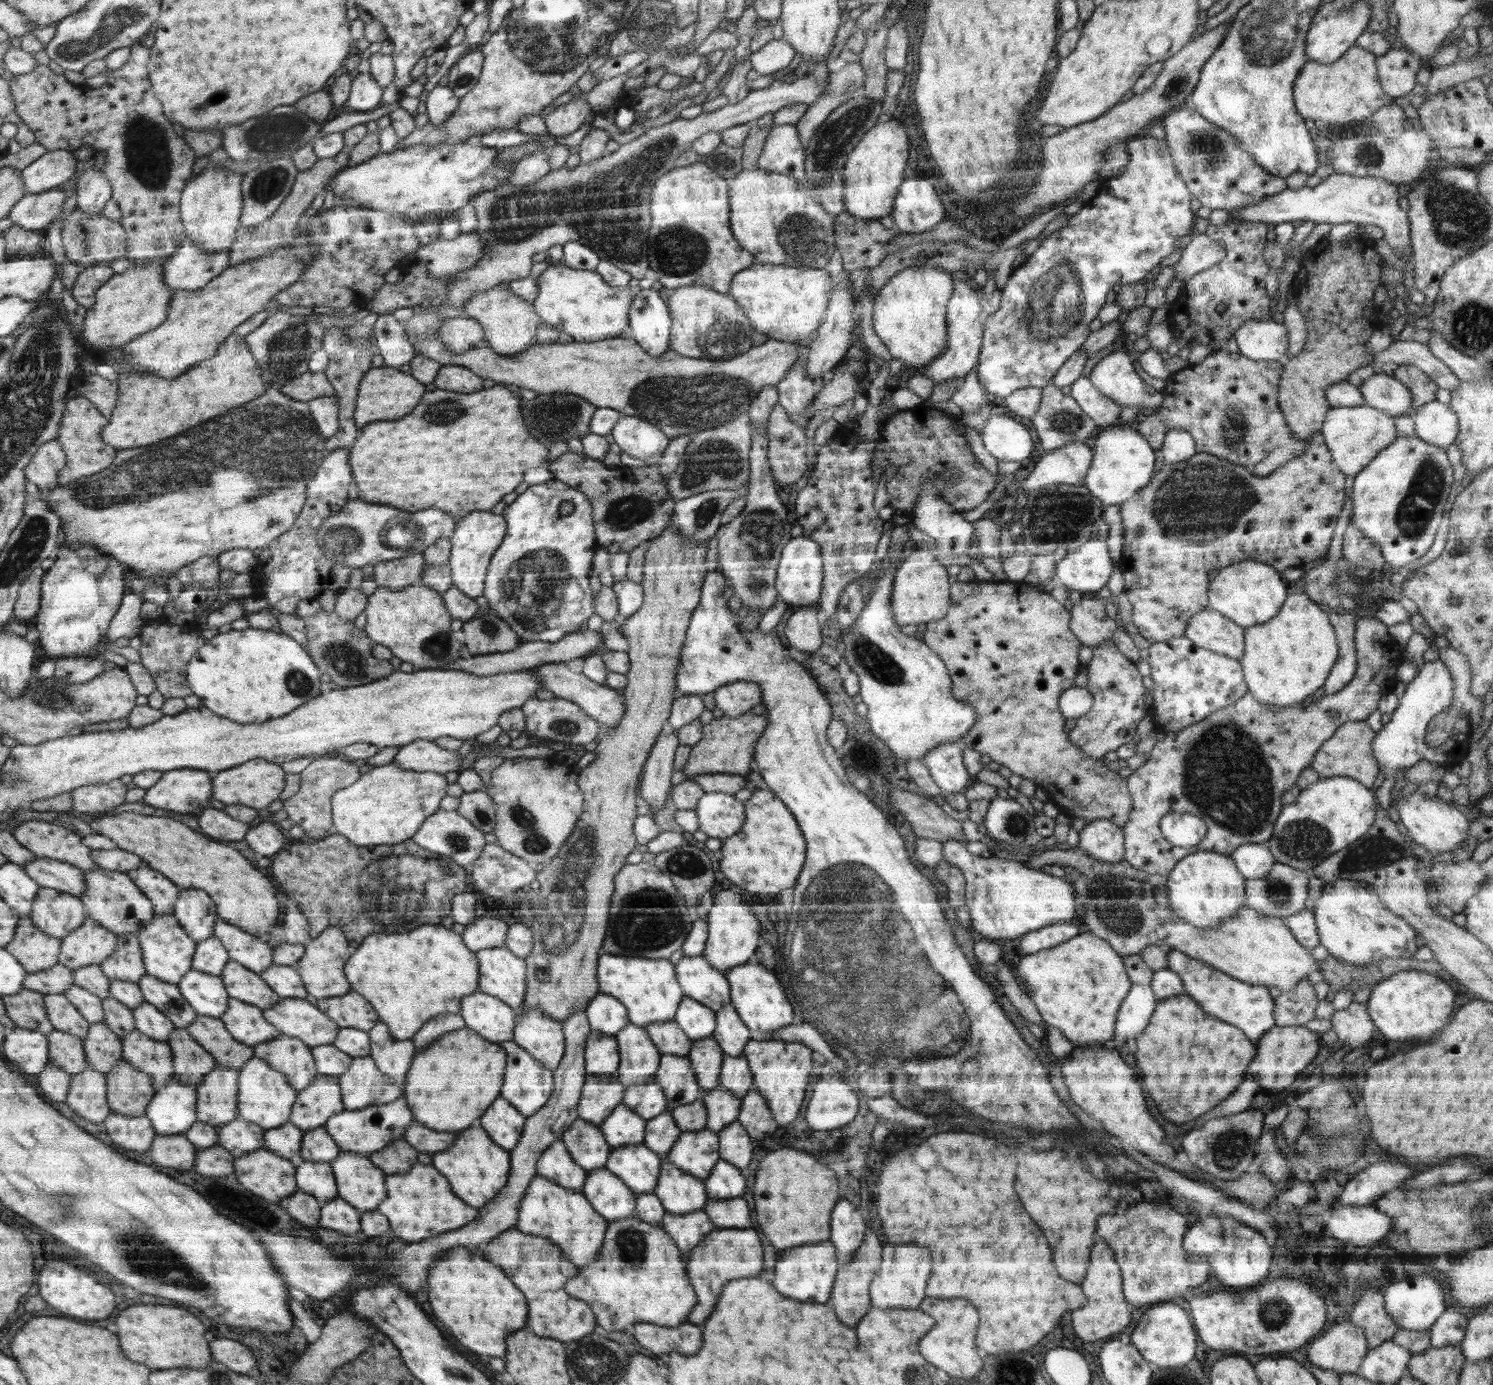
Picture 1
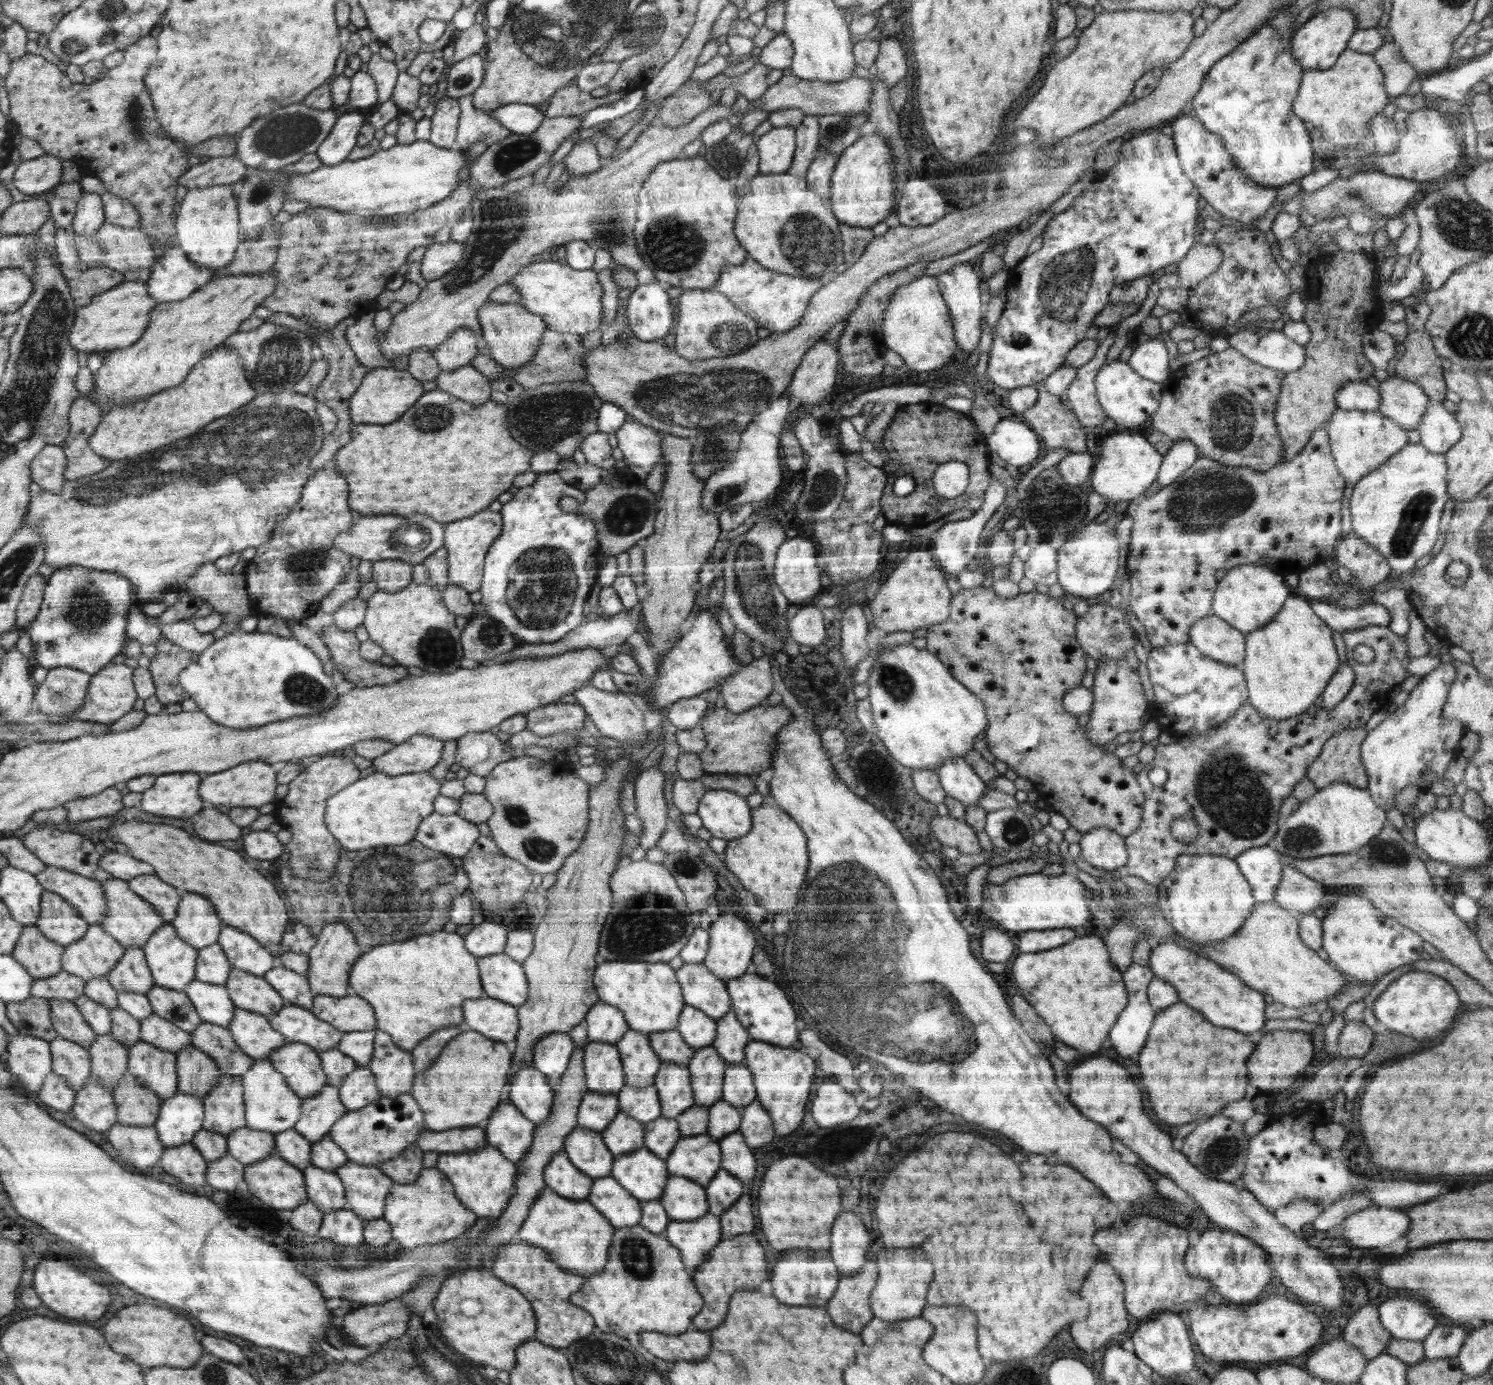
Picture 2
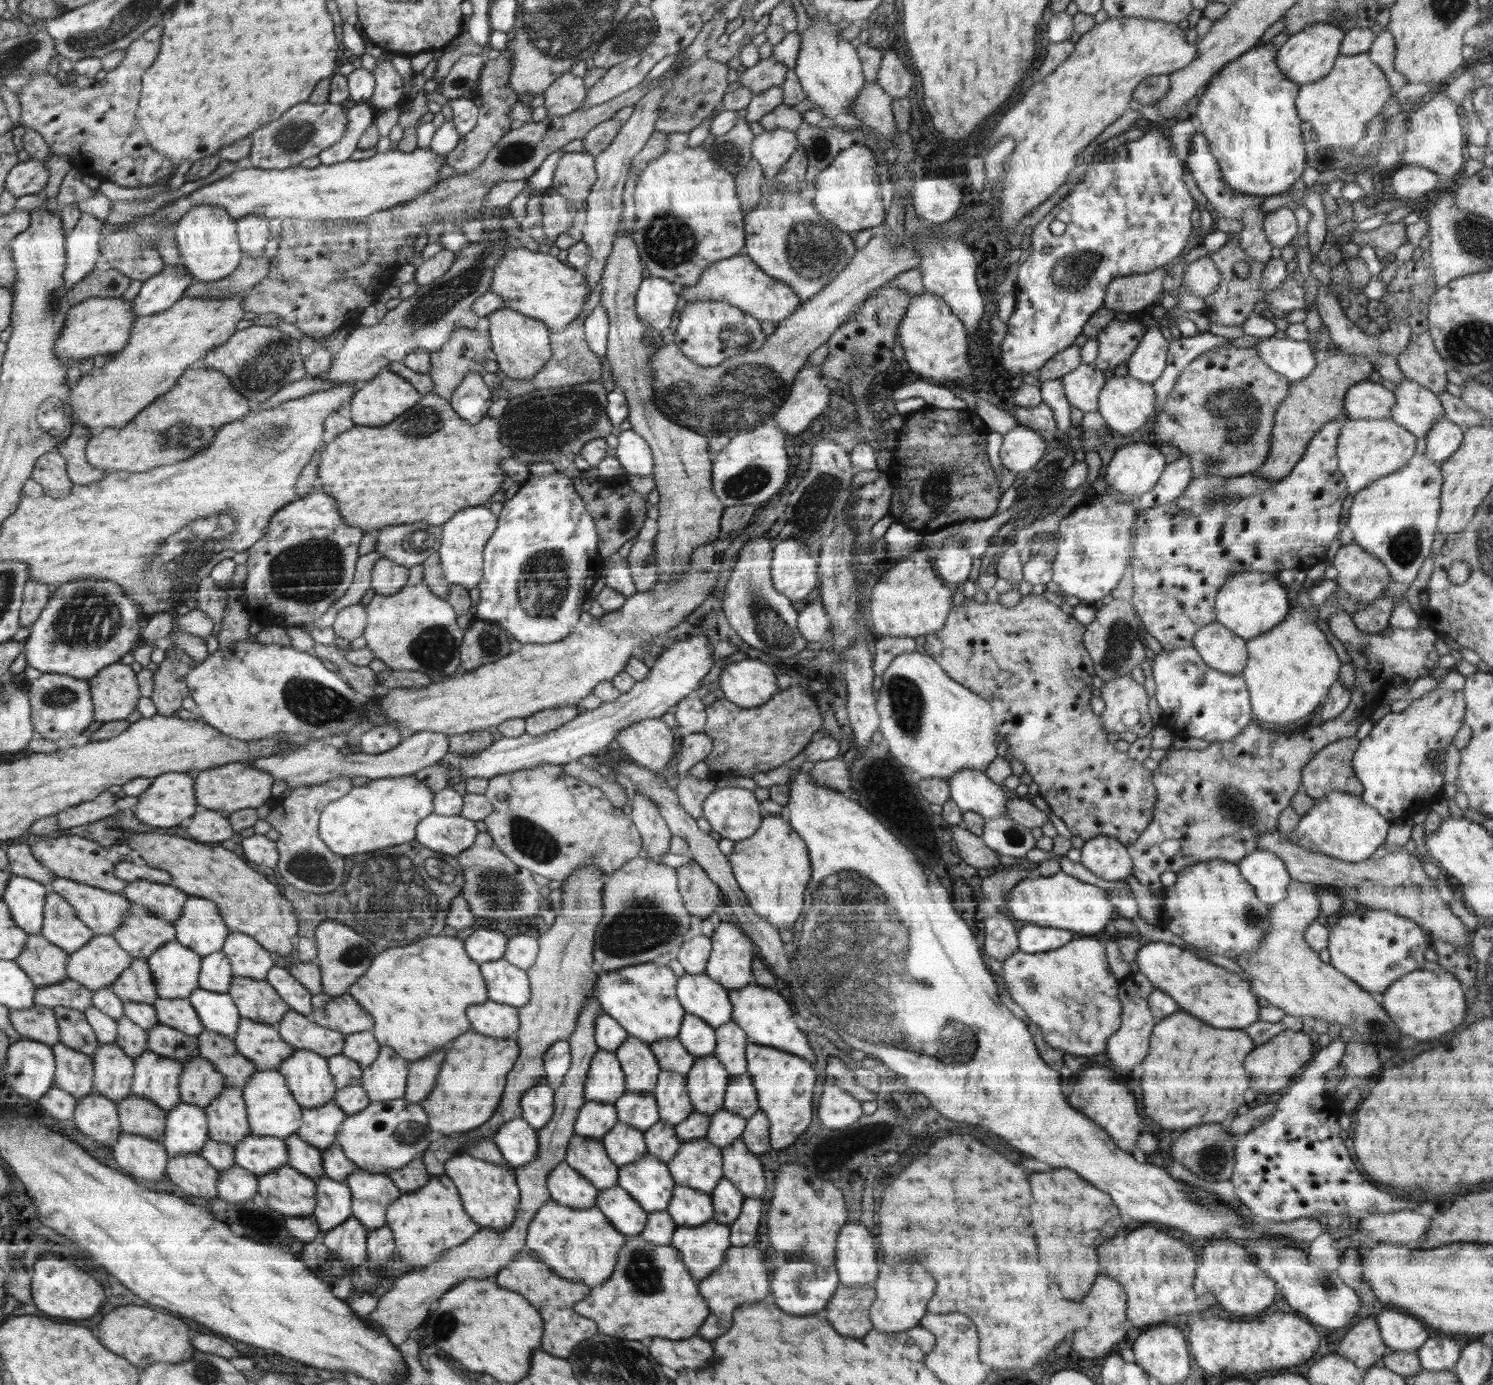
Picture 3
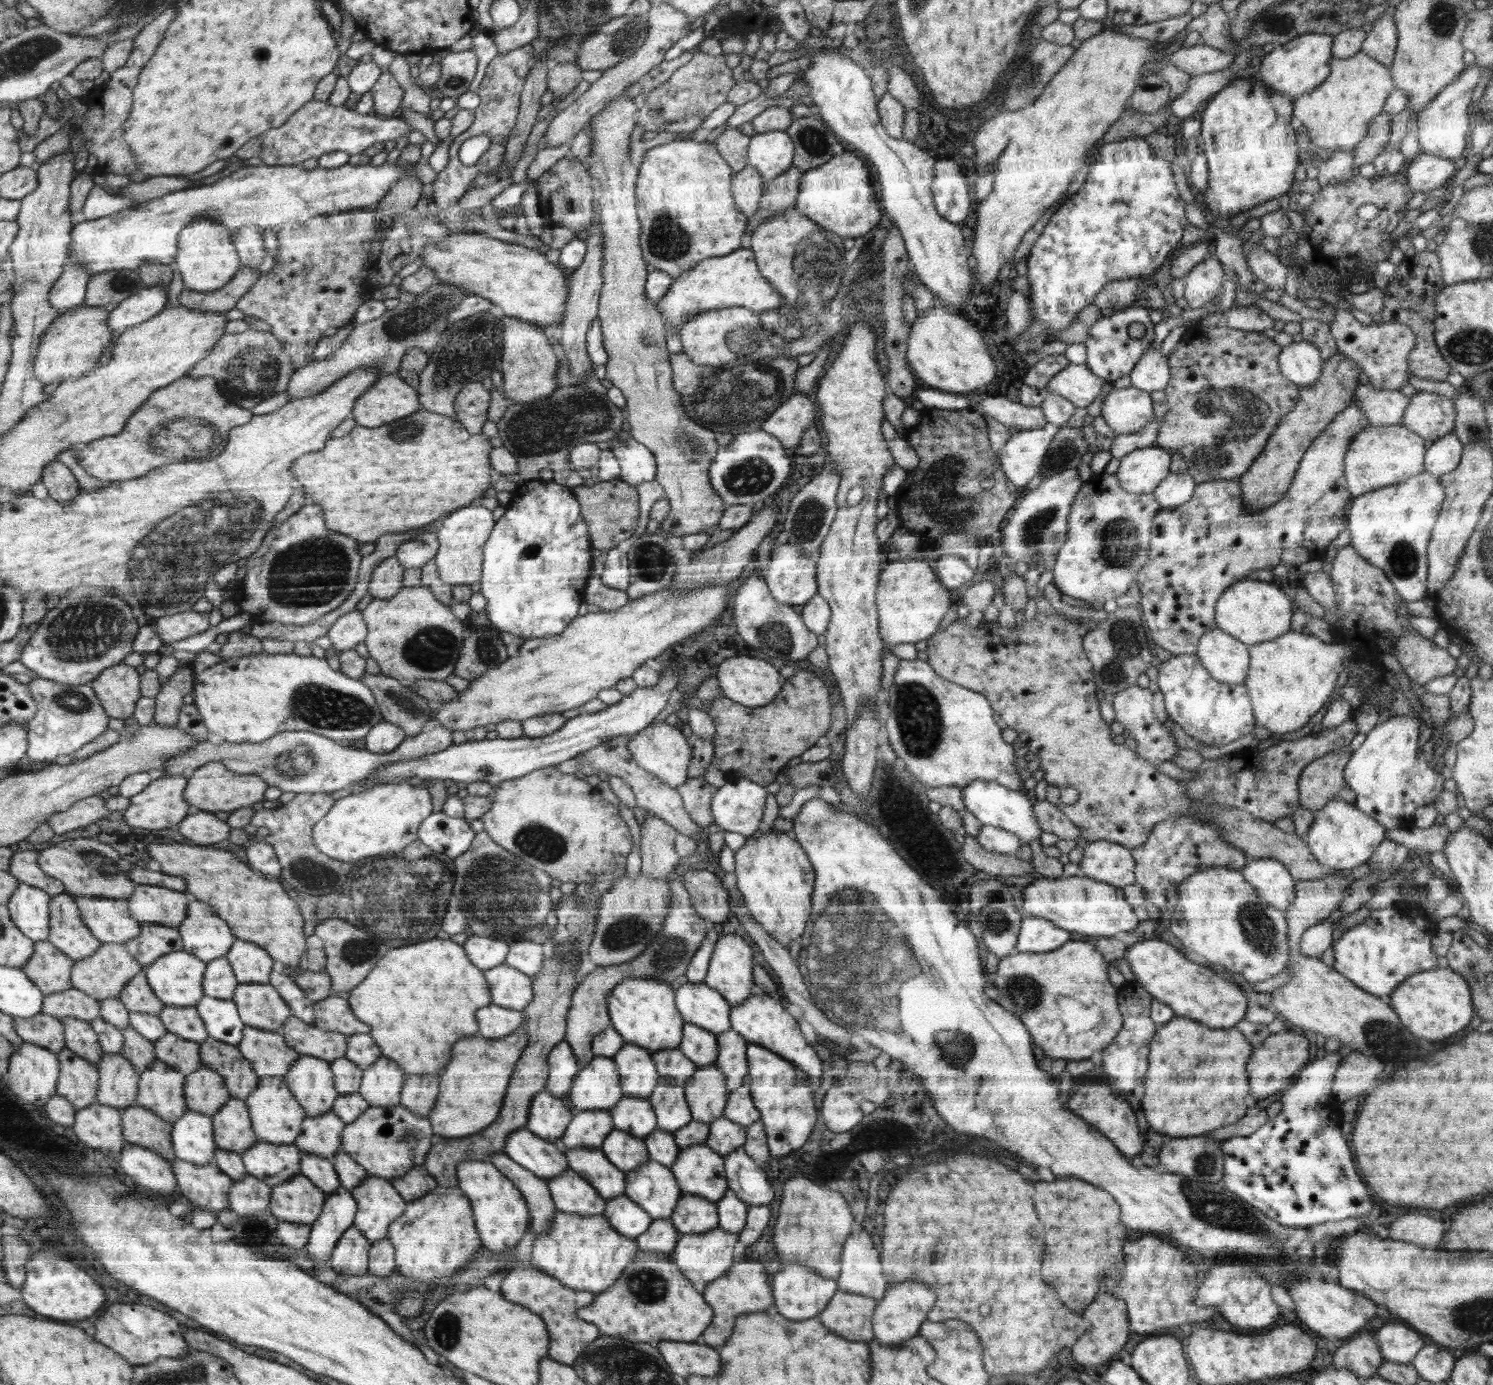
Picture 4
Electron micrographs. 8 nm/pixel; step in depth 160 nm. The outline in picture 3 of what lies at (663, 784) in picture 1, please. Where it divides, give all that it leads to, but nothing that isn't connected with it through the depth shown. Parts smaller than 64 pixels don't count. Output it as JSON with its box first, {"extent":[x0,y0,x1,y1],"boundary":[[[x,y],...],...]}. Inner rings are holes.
{"extent":[630,793,670,864],"boundary":[[[635,793],[630,818],[642,836],[643,849],[647,852],[650,862],[664,864],[661,856],[670,850],[670,830],[664,824],[664,818],[656,802],[646,795]]]}

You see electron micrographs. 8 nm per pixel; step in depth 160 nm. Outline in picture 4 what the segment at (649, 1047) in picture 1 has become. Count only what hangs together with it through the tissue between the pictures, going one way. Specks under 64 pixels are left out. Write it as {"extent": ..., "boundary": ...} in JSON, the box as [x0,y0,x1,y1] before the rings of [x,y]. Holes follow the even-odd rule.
{"extent":[614,1043,658,1098],"boundary":[[[626,1043],[614,1056],[622,1078],[623,1091],[629,1097],[648,1098],[658,1084],[654,1058],[650,1050]]]}

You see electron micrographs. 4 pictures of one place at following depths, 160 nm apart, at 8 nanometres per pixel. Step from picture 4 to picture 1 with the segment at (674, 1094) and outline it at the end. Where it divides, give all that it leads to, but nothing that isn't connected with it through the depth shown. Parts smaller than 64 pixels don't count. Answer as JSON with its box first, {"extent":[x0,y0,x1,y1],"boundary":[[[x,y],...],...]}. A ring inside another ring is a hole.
{"extent":[655,1055,701,1112],"boundary":[[[664,1055],[655,1080],[663,1087],[670,1112],[694,1102],[701,1095],[696,1073],[684,1055]]]}

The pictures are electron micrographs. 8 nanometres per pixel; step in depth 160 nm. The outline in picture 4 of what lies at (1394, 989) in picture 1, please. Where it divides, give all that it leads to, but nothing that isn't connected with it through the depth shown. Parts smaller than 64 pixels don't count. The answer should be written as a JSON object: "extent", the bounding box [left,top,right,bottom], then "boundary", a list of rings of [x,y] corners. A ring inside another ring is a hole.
{"extent":[1389,966,1474,1040],"boundary":[[[1437,966],[1418,974],[1413,974],[1401,982],[1390,996],[1389,1006],[1394,1009],[1402,1024],[1416,1036],[1426,1040],[1448,1038],[1470,1024],[1474,1016],[1472,993],[1463,976],[1450,967]]]}

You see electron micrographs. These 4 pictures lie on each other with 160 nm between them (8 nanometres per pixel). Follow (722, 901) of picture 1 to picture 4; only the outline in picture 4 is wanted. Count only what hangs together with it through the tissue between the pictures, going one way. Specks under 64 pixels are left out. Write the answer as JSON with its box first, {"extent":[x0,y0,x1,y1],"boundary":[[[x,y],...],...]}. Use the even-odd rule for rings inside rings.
{"extent":[703,934,754,1007],"boundary":[[[726,934],[719,938],[703,982],[720,991],[732,1007],[750,998],[754,984],[752,950],[740,935]]]}

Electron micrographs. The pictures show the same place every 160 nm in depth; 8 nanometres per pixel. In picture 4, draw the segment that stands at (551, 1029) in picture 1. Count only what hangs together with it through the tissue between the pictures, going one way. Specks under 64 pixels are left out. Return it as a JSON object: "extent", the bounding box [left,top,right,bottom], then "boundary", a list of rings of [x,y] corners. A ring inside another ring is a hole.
{"extent":[546,1039,580,1099],"boundary":[[[565,1039],[551,1050],[547,1061],[550,1064],[550,1076],[547,1080],[546,1090],[562,1099],[564,1093],[570,1092],[574,1078],[578,1076],[580,1071],[578,1059],[575,1057],[570,1043]]]}

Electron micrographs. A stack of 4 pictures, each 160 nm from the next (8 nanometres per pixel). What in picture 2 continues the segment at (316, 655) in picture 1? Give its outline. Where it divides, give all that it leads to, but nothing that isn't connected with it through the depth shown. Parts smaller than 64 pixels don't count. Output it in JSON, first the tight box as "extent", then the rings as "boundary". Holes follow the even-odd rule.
{"extent":[320,625,410,686],"boundary":[[[336,625],[324,627],[320,633],[328,647],[330,658],[345,680],[356,686],[389,685],[410,675],[408,668],[384,666],[378,661],[368,662],[360,656],[360,645],[354,631],[345,631]]]}

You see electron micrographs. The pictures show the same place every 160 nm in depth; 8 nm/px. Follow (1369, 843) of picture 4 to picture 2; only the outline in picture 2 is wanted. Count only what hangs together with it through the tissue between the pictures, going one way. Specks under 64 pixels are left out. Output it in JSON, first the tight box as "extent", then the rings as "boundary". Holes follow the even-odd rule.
{"extent":[1274,782,1388,860],"boundary":[[[1345,782],[1329,784],[1299,803],[1274,835],[1274,848],[1296,860],[1326,857],[1358,850],[1368,844],[1388,823],[1387,814],[1373,800],[1369,790]]]}

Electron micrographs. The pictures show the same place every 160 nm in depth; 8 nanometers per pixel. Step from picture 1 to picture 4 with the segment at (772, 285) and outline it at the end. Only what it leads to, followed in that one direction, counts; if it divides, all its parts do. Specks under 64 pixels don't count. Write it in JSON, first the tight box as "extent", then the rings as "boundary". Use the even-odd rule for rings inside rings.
{"extent":[656,245,783,330],"boundary":[[[746,245],[727,256],[707,258],[695,268],[674,278],[656,306],[664,318],[665,328],[675,326],[679,330],[690,318],[707,310],[742,306],[760,314],[766,310],[778,309],[781,302],[783,296],[763,277],[755,251]]]}

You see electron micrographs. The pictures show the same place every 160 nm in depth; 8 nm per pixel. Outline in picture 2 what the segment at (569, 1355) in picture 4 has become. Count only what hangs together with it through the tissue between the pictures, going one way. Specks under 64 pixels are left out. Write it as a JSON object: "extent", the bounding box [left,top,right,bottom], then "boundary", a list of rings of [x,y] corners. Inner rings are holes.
{"extent":[490,1239,594,1350],"boundary":[[[518,1239],[512,1243],[502,1245],[497,1250],[495,1256],[497,1257],[490,1266],[492,1270],[496,1270],[493,1274],[496,1274],[498,1278],[510,1284],[510,1286],[520,1286],[520,1290],[524,1290],[524,1294],[528,1294],[528,1298],[532,1298],[532,1306],[534,1306],[534,1310],[536,1310],[536,1318],[540,1318],[540,1322],[538,1322],[540,1328],[536,1330],[537,1341],[544,1344],[544,1346],[564,1350],[570,1346],[572,1342],[588,1337],[594,1332],[593,1316],[582,1307],[572,1304],[569,1299],[570,1295],[584,1284],[585,1278],[583,1275],[572,1274],[570,1271],[560,1268],[559,1264],[550,1258],[547,1250]]]}

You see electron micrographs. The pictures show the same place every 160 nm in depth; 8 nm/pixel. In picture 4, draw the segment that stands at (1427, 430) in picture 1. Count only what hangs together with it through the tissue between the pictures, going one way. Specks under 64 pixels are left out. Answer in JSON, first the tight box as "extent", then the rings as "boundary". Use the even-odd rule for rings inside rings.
{"extent":[1424,433,1464,478],"boundary":[[[1453,433],[1436,440],[1426,450],[1424,470],[1430,472],[1432,476],[1440,478],[1444,474],[1448,474],[1448,471],[1456,470],[1456,466],[1461,462],[1462,454],[1464,454],[1463,451],[1464,445]]]}

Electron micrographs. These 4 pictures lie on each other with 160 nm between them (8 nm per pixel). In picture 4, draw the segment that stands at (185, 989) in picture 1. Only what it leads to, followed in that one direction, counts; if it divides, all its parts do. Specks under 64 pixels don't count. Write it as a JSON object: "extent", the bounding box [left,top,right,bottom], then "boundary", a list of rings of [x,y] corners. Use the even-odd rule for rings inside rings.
{"extent":[195,995,246,1045],"boundary":[[[204,995],[201,999],[195,1008],[206,1023],[208,1034],[231,1045],[237,1045],[242,1041],[246,1024],[239,1017],[236,1003],[210,995]]]}

